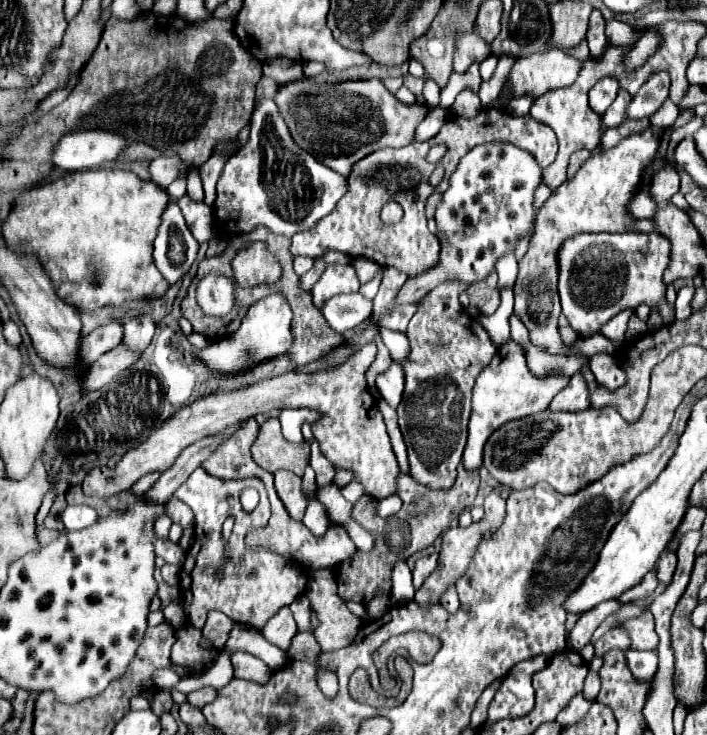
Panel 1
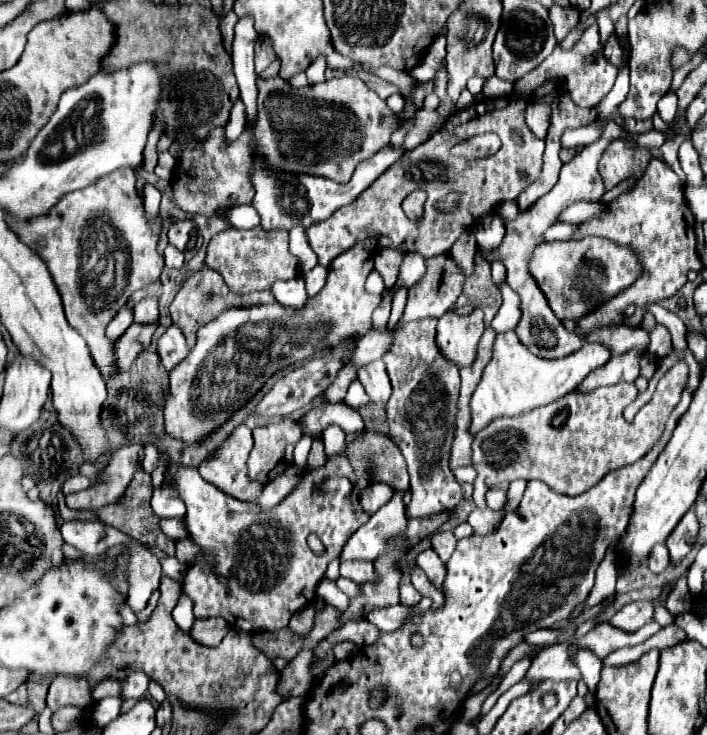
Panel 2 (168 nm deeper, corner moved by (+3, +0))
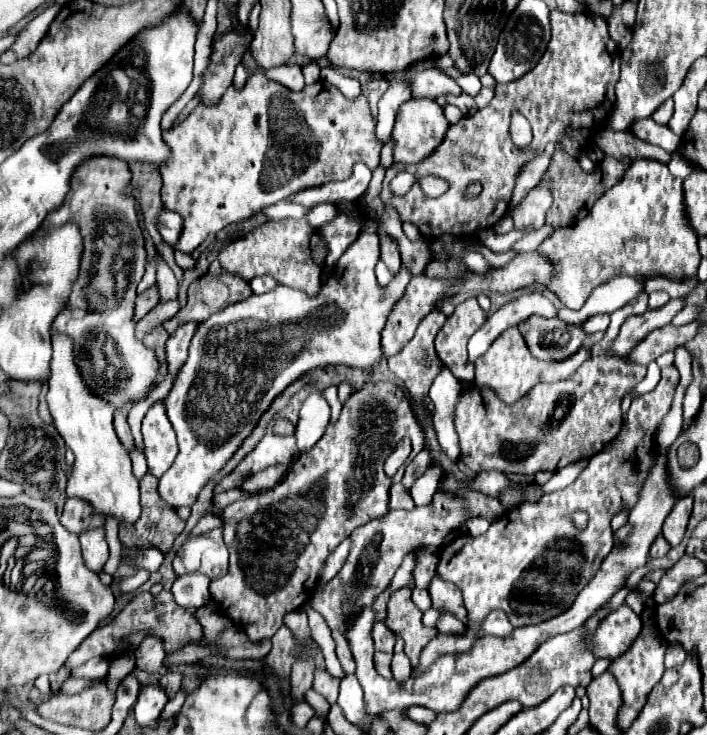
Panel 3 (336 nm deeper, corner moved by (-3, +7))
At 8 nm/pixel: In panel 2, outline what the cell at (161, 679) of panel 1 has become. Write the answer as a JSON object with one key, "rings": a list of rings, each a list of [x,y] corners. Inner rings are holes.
{"rings":[[[144,671],[132,673],[128,679],[122,681],[122,699],[128,699],[128,697],[140,699],[144,693],[148,693],[150,681],[152,681],[150,675],[146,675]]]}

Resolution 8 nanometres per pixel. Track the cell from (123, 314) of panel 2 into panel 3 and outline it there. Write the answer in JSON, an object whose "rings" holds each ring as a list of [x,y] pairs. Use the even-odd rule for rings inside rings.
{"rings":[[[158,284],[150,286],[146,292],[142,292],[138,298],[136,298],[136,312],[134,312],[134,318],[136,322],[142,320],[156,304],[160,302],[160,296],[158,296]]]}

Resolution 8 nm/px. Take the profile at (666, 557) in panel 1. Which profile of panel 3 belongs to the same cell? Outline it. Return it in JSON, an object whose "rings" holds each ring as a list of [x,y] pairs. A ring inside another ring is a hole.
{"rings":[[[658,534],[658,536],[656,536],[656,540],[654,540],[654,542],[652,542],[652,546],[650,546],[650,558],[662,558],[668,550],[670,550],[668,542],[664,540],[664,536],[662,536],[662,534]]]}

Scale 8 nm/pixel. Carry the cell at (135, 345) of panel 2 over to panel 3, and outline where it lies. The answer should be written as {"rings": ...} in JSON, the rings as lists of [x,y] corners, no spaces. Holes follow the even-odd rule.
{"rings":[[[170,300],[167,302],[159,302],[138,324],[136,324],[136,336],[144,338],[144,334],[152,328],[152,326],[162,325],[164,321],[174,318],[180,310],[178,300]]]}

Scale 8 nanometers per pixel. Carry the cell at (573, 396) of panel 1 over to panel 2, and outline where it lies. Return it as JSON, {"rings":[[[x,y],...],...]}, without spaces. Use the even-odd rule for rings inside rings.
{"rings":[[[632,349],[624,355],[612,357],[608,363],[594,369],[592,373],[588,373],[582,381],[582,385],[576,387],[576,391],[590,393],[592,389],[598,389],[598,387],[616,385],[616,383],[624,383],[624,381],[634,381],[638,377],[638,369],[640,369],[638,361],[640,361],[642,353],[644,353],[642,349]]]}

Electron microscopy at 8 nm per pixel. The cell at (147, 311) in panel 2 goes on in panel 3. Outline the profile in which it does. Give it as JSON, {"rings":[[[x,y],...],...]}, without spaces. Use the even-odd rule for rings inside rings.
{"rings":[[[158,260],[158,264],[156,264],[156,282],[158,282],[158,288],[160,288],[162,300],[174,300],[178,296],[176,276],[164,260]]]}

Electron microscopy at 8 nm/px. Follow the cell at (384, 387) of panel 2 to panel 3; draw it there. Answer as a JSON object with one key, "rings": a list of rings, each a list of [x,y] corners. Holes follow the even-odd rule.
{"rings":[[[362,232],[360,238],[344,252],[344,258],[340,258],[332,276],[322,286],[316,298],[308,298],[306,294],[300,294],[298,290],[286,286],[276,286],[266,294],[250,296],[242,302],[236,302],[198,324],[188,348],[188,358],[176,374],[170,394],[164,398],[166,416],[174,426],[180,450],[174,464],[160,478],[158,486],[160,496],[170,506],[192,506],[196,502],[200,490],[216,472],[220,472],[228,464],[242,442],[252,434],[260,416],[292,382],[296,382],[310,370],[326,364],[374,368],[380,362],[380,332],[384,330],[394,304],[402,298],[412,274],[410,270],[402,268],[400,274],[390,282],[390,286],[380,288],[376,286],[374,276],[374,266],[379,259],[378,236]]]}

